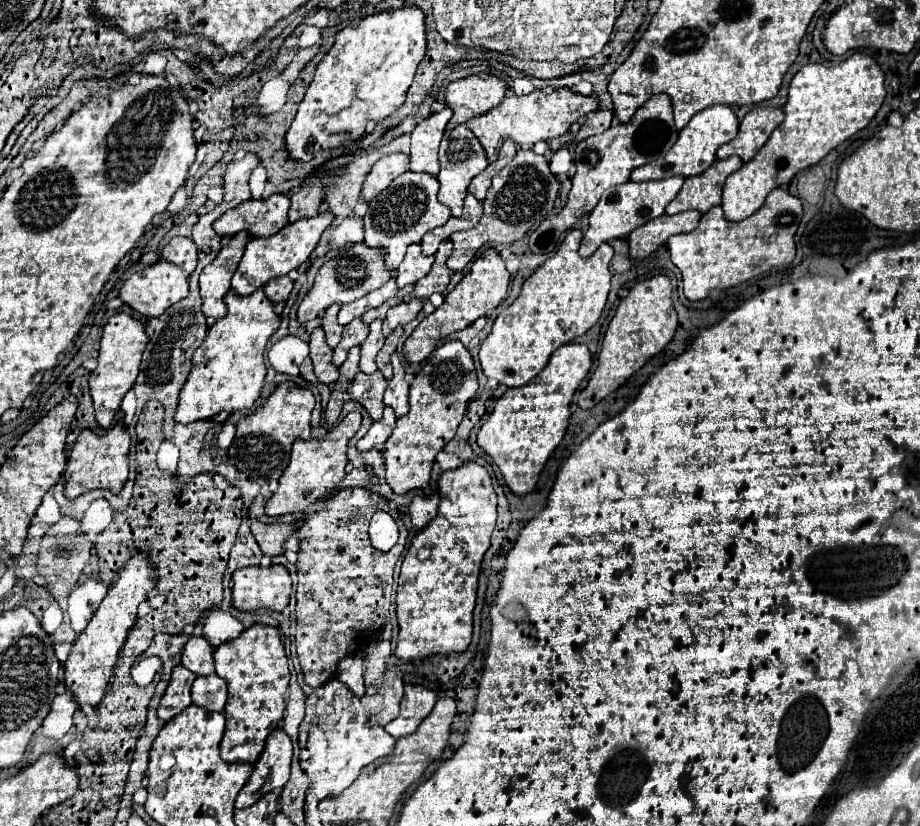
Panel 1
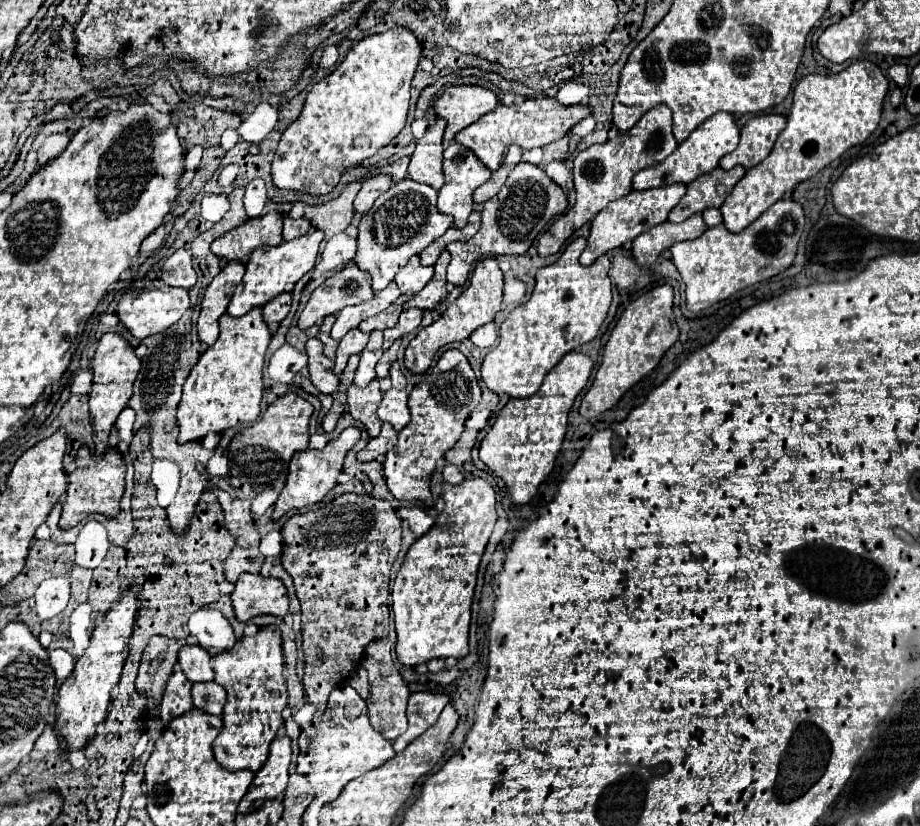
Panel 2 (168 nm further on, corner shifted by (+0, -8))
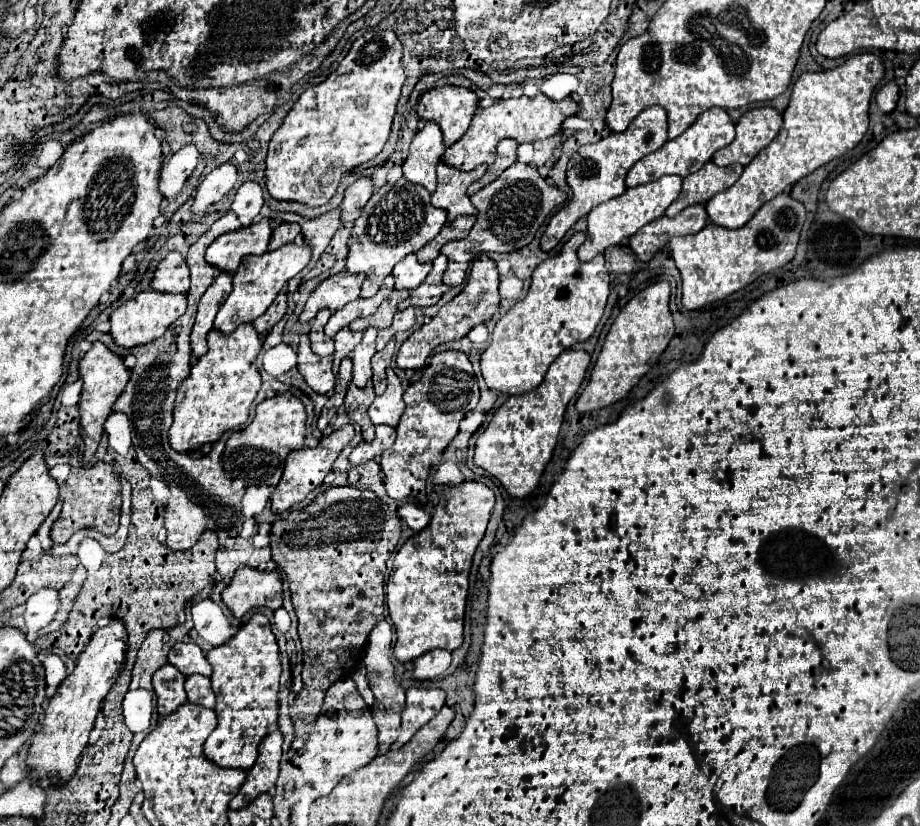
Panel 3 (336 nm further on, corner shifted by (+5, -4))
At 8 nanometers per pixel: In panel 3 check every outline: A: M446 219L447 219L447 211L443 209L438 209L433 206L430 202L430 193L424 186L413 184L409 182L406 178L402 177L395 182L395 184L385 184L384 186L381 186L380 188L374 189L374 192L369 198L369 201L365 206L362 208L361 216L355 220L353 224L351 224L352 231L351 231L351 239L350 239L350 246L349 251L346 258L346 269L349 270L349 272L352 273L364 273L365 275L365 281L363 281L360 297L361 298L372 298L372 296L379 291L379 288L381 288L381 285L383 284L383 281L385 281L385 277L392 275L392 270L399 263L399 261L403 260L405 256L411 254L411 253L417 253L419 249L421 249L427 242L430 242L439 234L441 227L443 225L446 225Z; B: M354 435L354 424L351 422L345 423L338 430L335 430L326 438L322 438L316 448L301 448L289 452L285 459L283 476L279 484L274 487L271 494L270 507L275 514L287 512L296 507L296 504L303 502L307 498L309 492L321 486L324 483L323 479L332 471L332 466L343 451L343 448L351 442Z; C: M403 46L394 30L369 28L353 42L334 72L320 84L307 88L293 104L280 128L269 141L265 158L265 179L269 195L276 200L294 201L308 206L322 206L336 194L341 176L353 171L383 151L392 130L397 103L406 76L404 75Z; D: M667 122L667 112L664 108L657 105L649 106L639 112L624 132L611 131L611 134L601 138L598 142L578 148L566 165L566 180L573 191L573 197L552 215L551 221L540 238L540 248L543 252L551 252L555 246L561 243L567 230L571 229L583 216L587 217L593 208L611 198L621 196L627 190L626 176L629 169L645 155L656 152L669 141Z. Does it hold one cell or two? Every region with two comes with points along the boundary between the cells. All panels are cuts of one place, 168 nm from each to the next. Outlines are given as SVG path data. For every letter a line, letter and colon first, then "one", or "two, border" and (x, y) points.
A: one
B: one
C: one
D: one

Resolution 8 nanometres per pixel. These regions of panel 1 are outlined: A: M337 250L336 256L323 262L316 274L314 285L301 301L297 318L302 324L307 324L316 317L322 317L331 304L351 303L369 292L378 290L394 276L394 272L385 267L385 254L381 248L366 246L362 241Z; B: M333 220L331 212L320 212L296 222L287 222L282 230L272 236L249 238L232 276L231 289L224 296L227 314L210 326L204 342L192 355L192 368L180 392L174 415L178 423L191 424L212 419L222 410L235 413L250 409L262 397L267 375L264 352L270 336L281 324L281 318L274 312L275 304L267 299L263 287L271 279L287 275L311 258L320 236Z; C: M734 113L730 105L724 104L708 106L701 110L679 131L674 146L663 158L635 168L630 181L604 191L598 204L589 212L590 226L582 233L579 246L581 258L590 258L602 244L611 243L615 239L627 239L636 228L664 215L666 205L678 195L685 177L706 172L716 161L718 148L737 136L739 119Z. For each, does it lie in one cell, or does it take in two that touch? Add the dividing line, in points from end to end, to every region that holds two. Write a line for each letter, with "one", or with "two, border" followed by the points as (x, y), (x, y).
A: one
B: two, border (262, 287), (259, 286), (246, 295), (241, 295), (231, 289)
C: two, border (684, 177), (676, 174), (653, 180), (630, 181)

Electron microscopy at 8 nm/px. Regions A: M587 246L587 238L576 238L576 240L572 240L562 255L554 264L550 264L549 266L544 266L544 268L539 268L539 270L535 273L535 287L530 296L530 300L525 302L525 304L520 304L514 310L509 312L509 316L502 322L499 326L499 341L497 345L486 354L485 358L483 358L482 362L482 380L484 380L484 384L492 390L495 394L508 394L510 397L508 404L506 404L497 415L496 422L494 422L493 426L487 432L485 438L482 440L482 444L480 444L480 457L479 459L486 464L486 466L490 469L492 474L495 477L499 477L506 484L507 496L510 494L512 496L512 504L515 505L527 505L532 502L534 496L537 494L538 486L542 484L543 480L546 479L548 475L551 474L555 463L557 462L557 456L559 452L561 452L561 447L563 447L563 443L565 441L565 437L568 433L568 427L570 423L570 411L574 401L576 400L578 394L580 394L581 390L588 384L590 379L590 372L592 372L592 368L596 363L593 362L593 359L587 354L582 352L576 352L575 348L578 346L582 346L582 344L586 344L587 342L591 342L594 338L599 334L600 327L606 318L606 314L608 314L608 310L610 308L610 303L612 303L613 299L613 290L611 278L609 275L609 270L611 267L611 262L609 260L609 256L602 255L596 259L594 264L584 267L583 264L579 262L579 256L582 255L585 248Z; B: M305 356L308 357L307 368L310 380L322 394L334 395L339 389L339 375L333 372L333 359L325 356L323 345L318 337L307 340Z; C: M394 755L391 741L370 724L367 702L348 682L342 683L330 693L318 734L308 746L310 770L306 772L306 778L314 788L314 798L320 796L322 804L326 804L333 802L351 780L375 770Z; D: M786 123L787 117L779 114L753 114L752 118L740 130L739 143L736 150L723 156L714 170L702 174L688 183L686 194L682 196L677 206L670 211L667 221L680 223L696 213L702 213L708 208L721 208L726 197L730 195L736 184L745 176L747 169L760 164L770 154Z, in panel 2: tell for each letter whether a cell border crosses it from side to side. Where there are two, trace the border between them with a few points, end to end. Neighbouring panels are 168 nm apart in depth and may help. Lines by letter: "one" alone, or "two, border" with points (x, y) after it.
A: two, border (574, 351), (566, 353), (547, 372), (539, 388), (534, 393), (525, 397), (510, 397)
B: one
C: one
D: two, border (718, 165), (723, 169), (729, 169), (736, 165), (741, 165), (746, 169)

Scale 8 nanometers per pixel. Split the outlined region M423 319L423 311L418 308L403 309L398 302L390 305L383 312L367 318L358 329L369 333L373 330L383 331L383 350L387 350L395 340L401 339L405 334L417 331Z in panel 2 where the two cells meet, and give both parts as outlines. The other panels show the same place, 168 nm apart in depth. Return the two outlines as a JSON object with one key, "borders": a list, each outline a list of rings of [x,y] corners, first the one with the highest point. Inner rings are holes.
{"borders":[[[[398,302],[390,305],[383,312],[374,315],[371,318],[367,318],[361,324],[358,329],[361,332],[369,333],[373,330],[386,330],[387,328],[393,328],[398,322],[400,314],[403,312],[403,306],[399,305]]],[[[418,308],[403,309],[394,327],[383,330],[383,350],[387,350],[395,340],[401,339],[405,334],[417,331],[422,319],[422,310]]]]}

